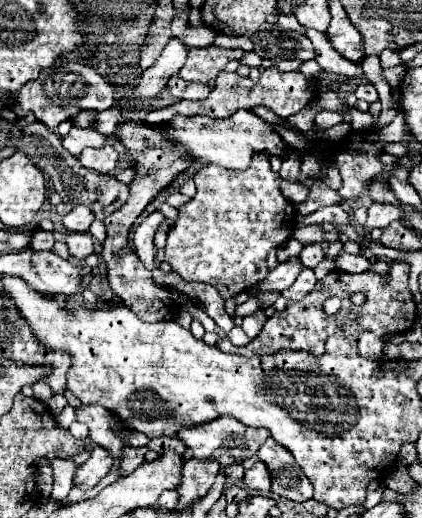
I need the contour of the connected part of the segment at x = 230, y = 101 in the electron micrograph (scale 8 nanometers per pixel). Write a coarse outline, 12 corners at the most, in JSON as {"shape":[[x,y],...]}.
{"shape":[[266,68],[256,82],[220,72],[204,100],[178,100],[144,122],[230,118],[270,108],[288,118],[314,100],[300,72]]}

